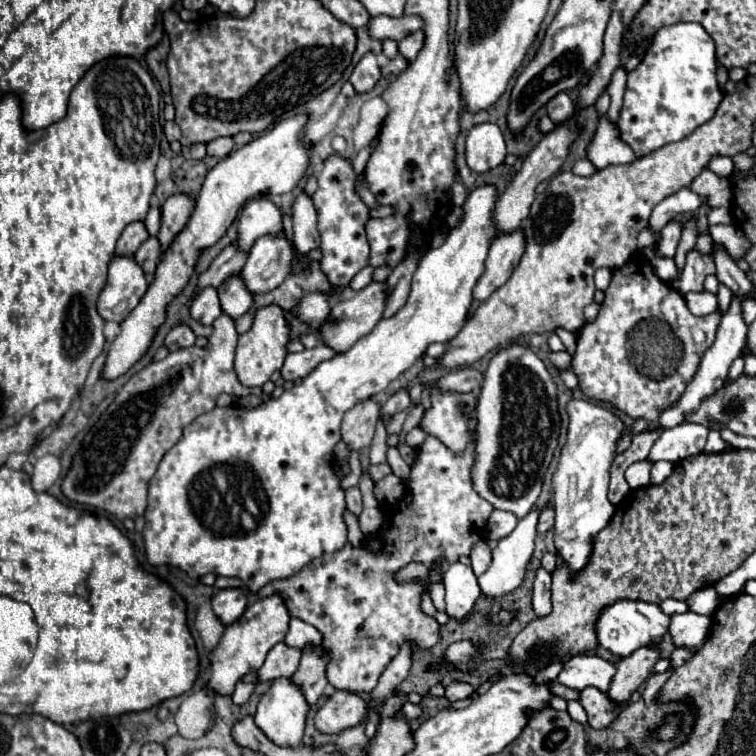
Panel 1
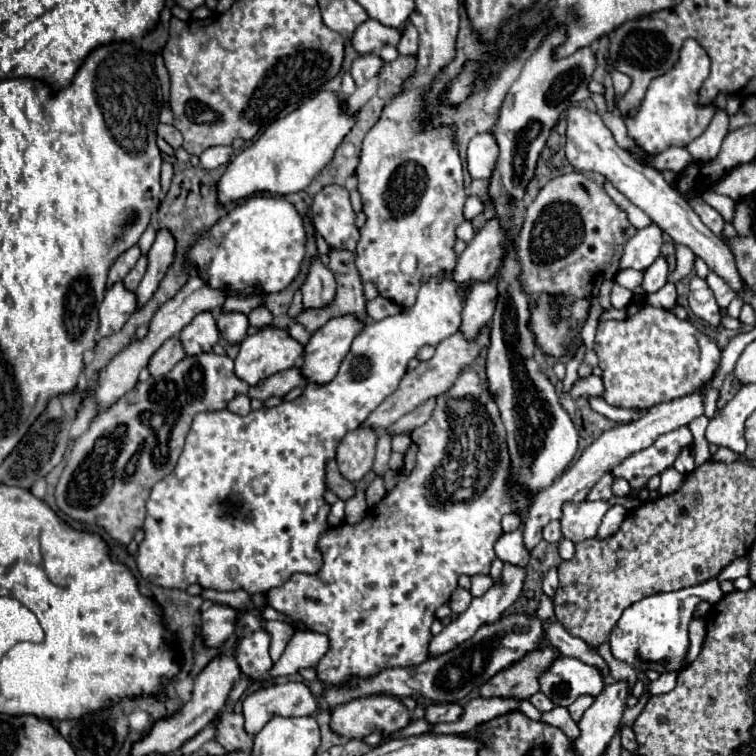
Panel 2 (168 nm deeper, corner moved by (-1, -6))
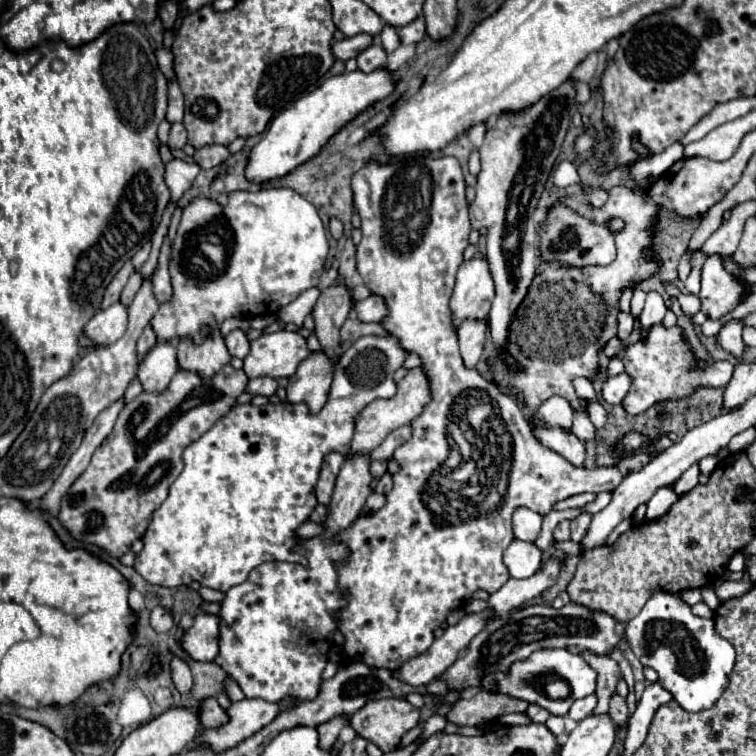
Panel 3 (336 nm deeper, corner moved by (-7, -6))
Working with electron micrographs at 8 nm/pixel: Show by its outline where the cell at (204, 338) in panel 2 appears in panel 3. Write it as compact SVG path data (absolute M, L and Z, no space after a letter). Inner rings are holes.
M215 330L215 334L211 334L203 346L187 346L187 342L179 342L177 360L181 370L195 372L201 378L211 378L231 362L231 356L227 352L223 336L219 330Z

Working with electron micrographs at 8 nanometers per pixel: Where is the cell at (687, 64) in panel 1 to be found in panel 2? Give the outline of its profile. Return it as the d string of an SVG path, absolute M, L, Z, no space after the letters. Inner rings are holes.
M687 38L679 50L679 58L673 64L673 68L663 76L657 76L651 80L647 94L641 100L637 110L621 116L627 126L629 138L635 140L649 154L661 154L671 146L685 148L695 138L699 138L707 130L715 114L713 104L703 106L699 102L699 90L705 78L709 76L709 66L711 66L711 60L703 50L703 46L697 40Z

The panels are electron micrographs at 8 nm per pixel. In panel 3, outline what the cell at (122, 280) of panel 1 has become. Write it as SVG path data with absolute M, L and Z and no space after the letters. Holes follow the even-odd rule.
M121 302L95 314L85 324L85 336L95 346L109 346L117 342L125 334L125 330L127 330L127 308Z

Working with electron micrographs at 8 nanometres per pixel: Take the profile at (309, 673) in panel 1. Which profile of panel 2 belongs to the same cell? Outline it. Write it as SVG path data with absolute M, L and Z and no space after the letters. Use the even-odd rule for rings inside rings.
M303 682L271 684L267 688L255 690L243 700L245 730L257 734L261 726L273 716L311 716L319 710L317 696Z

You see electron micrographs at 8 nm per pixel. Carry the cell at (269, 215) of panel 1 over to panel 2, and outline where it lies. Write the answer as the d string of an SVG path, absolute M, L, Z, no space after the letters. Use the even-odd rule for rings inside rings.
M271 196L247 198L225 218L221 218L207 234L199 236L197 244L193 244L191 252L187 252L187 260L197 266L201 278L205 278L213 288L221 288L227 284L231 294L249 294L255 286L261 286L265 294L283 290L299 274L303 256L305 256L305 230L301 216L285 198L271 198Z

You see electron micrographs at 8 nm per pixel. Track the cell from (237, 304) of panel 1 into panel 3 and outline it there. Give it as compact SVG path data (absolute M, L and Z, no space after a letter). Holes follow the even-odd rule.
M233 330L227 338L225 338L227 350L231 356L235 358L245 358L249 354L249 340L241 330Z

